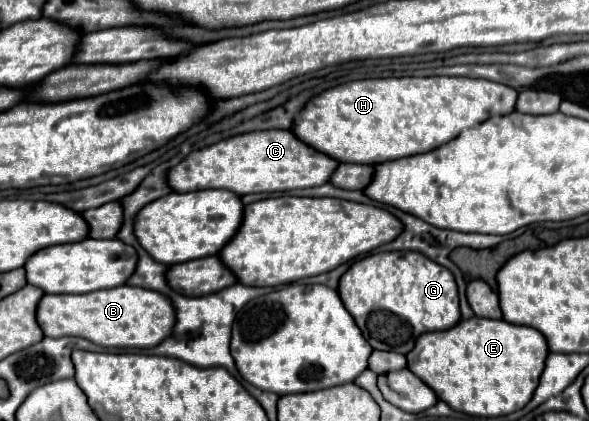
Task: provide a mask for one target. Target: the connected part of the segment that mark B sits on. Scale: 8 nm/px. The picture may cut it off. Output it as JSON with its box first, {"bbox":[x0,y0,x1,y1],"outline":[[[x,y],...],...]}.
{"bbox":[36,285,174,349],"outline":[[[120,285],[84,295],[44,295],[36,307],[36,321],[46,337],[84,337],[102,347],[146,349],[158,345],[174,325],[172,305],[162,293]]]}

